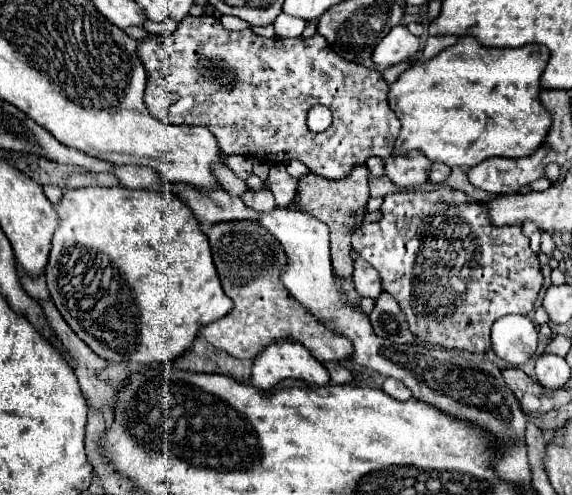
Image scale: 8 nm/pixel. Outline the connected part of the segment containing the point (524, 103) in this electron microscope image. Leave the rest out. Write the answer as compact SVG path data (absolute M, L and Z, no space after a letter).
M460 37L452 47L446 47L444 51L440 51L436 57L432 57L430 61L418 61L414 63L412 67L408 67L396 83L390 85L390 93L388 93L388 101L390 101L390 109L398 115L400 123L402 123L402 129L400 129L400 135L396 139L396 151L398 153L404 153L404 151L412 151L412 149L420 149L430 161L440 161L448 167L472 167L480 161L484 161L486 157L528 157L532 155L546 139L548 135L548 129L552 125L552 117L550 113L542 107L540 103L540 77L542 77L542 71L546 67L550 59L550 51L548 47L544 45L538 45L538 43L530 43L530 45L522 45L518 49L492 49L492 47L484 47L480 45L474 37Z

